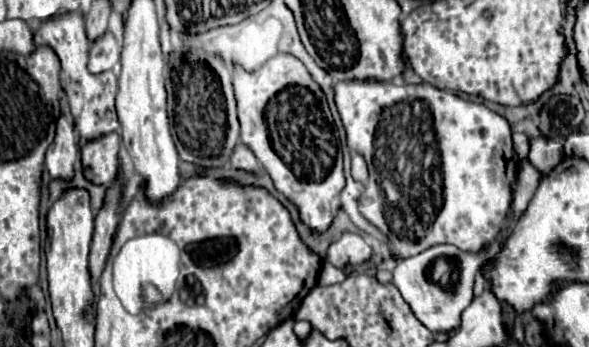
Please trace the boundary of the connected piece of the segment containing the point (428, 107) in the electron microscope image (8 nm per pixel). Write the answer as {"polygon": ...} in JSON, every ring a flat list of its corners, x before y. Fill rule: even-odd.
{"polygon":[[342,81,342,83,334,85,334,93,336,93,338,113,340,113,342,123,346,127,348,147,356,149,358,153,364,155,364,159,368,163,368,171,370,171,366,191,362,193,362,199,360,199,360,211,374,227,378,227,388,237,394,259,406,259,406,257,418,255,424,249,428,249,432,245,440,245,440,243,450,243,462,251,480,253,498,237,498,233,504,229,506,217,508,217,510,207,512,207,514,181,518,175,518,157,516,157,516,151,512,145,512,127,504,117,490,111,486,105,464,101,464,99,460,99,448,91,442,91,434,85,430,85,430,83,394,85,394,83,384,83,384,81],[398,159,408,159,408,163,400,167]]}

